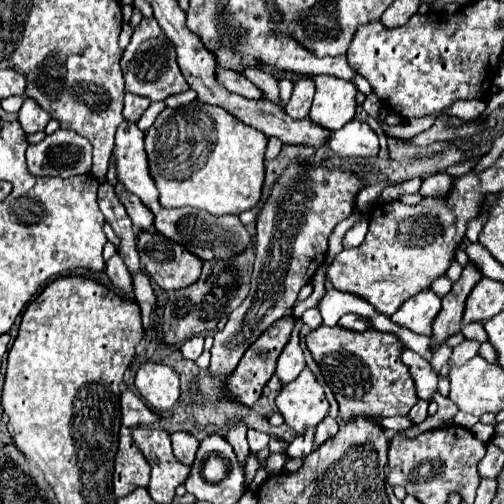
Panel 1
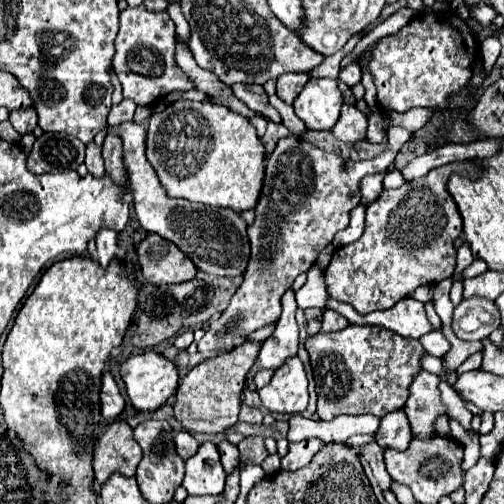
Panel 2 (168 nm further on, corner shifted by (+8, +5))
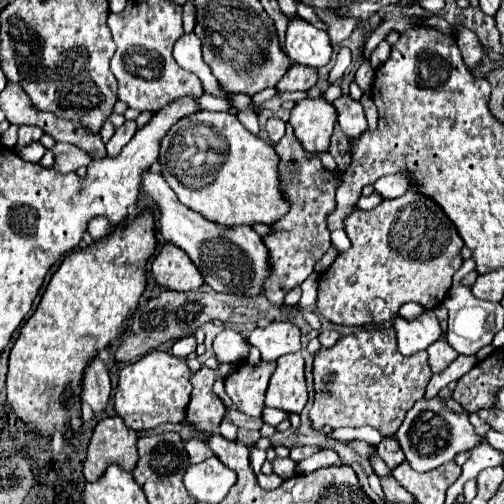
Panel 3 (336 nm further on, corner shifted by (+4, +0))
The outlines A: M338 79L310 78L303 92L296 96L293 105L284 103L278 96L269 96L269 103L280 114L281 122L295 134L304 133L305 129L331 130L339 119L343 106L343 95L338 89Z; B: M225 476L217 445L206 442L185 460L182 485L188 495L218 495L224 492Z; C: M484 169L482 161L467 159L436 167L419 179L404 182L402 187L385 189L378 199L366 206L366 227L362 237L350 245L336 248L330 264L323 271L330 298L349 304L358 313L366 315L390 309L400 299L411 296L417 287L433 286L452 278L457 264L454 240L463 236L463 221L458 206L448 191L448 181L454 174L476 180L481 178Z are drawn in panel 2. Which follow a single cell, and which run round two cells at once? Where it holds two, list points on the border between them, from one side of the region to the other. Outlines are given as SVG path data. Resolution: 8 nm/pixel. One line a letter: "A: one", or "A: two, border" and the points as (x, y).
A: two, border (293, 105), (293, 111), (306, 128)
B: one
C: one

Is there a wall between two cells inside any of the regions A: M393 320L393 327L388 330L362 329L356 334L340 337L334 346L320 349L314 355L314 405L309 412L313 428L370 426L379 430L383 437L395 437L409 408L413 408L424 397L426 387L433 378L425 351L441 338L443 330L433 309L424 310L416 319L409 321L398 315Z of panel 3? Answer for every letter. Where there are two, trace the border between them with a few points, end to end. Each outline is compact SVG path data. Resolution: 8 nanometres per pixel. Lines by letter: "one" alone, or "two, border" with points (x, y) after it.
A: two, border (393, 327), (396, 336), (396, 347), (404, 355), (410, 355), (420, 350), (424, 351)

